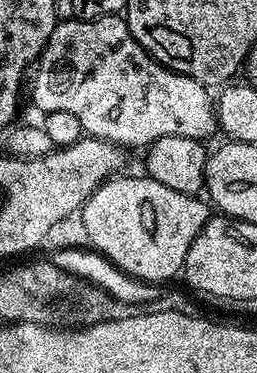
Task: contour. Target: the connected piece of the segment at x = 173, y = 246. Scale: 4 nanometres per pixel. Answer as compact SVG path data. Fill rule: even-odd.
M145 176L122 177L107 178L90 193L90 199L82 203L80 217L82 217L82 226L90 237L89 245L131 277L148 283L165 284L169 278L174 278L177 274L179 277L183 273L188 248L192 248L192 240L196 240L206 221L212 217L211 203L192 194L175 192L173 188L168 188Z

